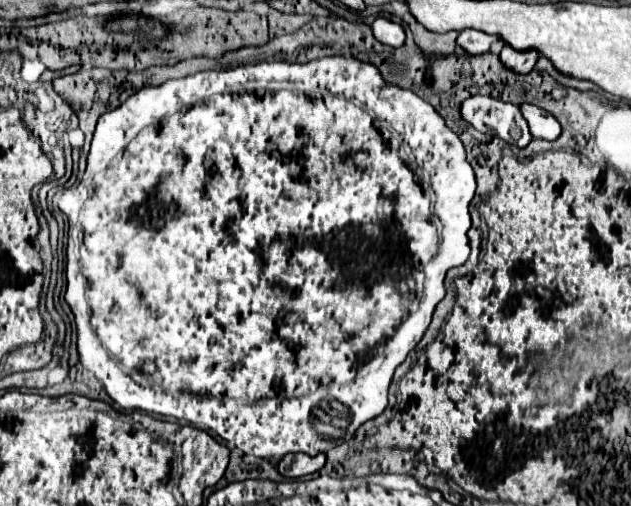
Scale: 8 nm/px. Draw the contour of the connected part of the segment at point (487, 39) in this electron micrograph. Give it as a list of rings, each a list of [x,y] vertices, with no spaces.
[[[463,30],[457,36],[457,46],[463,48],[467,54],[473,54],[473,56],[485,54],[493,42],[499,42],[499,38],[489,36],[485,32],[477,32],[477,30]]]

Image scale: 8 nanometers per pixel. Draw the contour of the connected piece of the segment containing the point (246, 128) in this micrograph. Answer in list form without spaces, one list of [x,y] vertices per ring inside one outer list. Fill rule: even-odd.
[[[325,56],[317,58],[305,64],[299,62],[259,62],[259,64],[245,64],[231,70],[205,70],[181,80],[169,80],[161,86],[147,86],[141,88],[137,94],[129,96],[127,102],[123,102],[119,108],[103,114],[97,122],[91,152],[87,158],[87,170],[83,176],[83,182],[75,186],[75,190],[69,190],[59,202],[59,210],[67,214],[69,218],[69,248],[67,248],[67,292],[65,300],[71,306],[77,322],[77,348],[81,354],[81,364],[95,374],[95,378],[107,388],[107,394],[123,408],[123,410],[147,410],[161,416],[173,416],[177,420],[187,420],[189,424],[213,430],[217,432],[225,442],[235,444],[241,452],[253,454],[257,458],[283,458],[285,454],[309,454],[315,456],[319,452],[327,452],[329,448],[343,444],[353,436],[353,432],[367,420],[379,416],[387,406],[387,388],[391,384],[395,368],[407,358],[407,354],[417,346],[417,342],[423,338],[431,322],[431,314],[435,306],[445,296],[443,278],[449,268],[465,264],[471,248],[467,240],[467,230],[471,228],[469,218],[469,202],[475,194],[475,174],[471,164],[465,158],[465,148],[461,140],[445,126],[443,118],[435,112],[435,108],[419,98],[415,92],[387,84],[383,76],[379,74],[379,68],[369,62],[361,62],[353,56]],[[423,252],[435,252],[435,256],[423,266],[421,274],[421,254]]]

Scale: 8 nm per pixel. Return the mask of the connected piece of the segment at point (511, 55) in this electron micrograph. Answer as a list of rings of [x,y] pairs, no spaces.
[[[505,46],[499,54],[501,62],[505,68],[517,72],[517,74],[529,74],[535,68],[537,62],[537,52],[529,50],[529,52],[517,52],[511,46]]]

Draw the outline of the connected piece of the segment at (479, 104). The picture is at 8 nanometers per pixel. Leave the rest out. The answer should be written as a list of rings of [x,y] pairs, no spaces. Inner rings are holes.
[[[471,96],[463,102],[461,114],[479,132],[497,136],[507,144],[525,148],[533,140],[517,104],[491,96]]]

